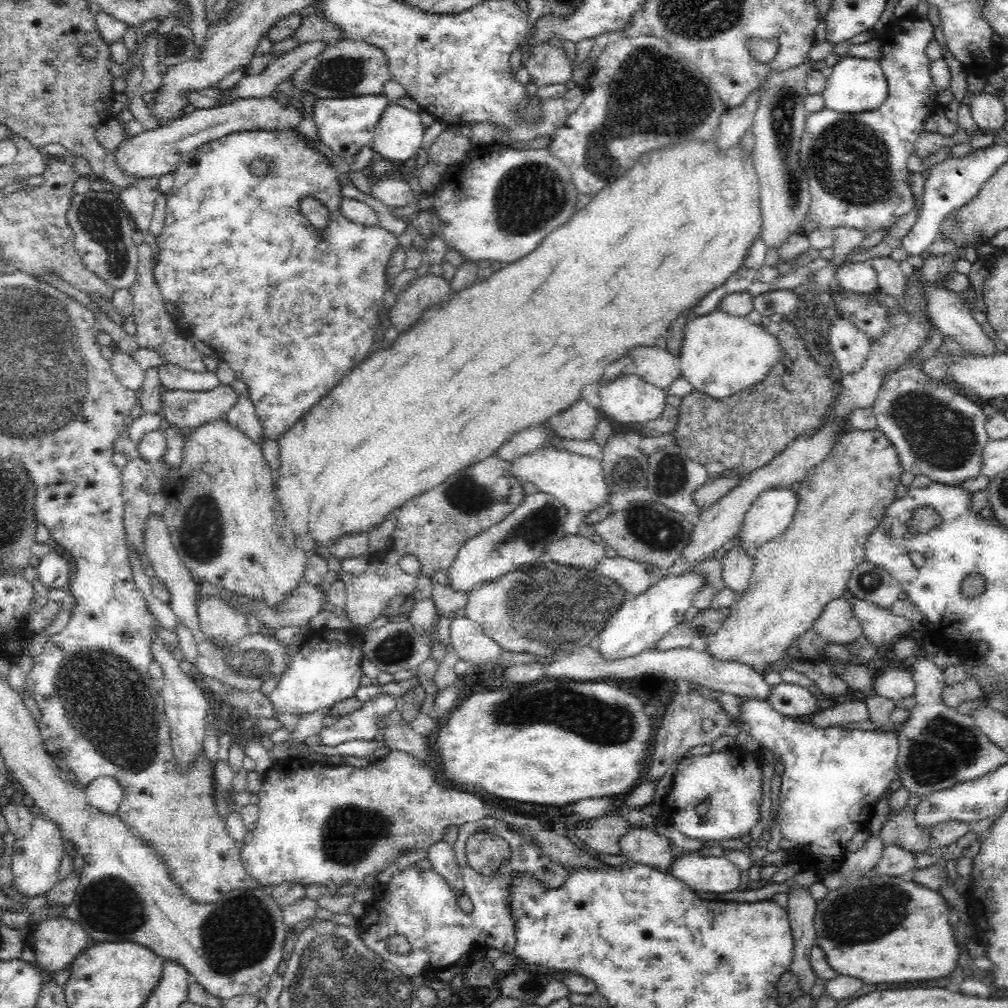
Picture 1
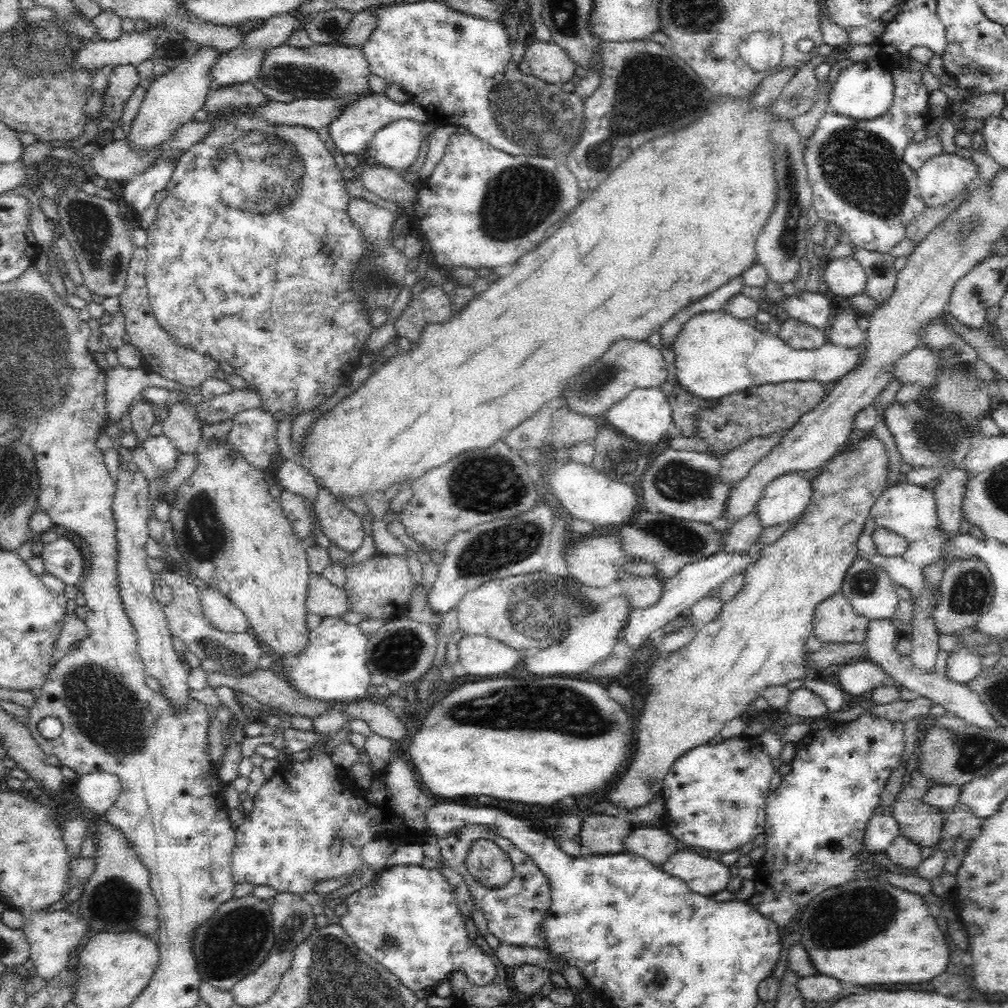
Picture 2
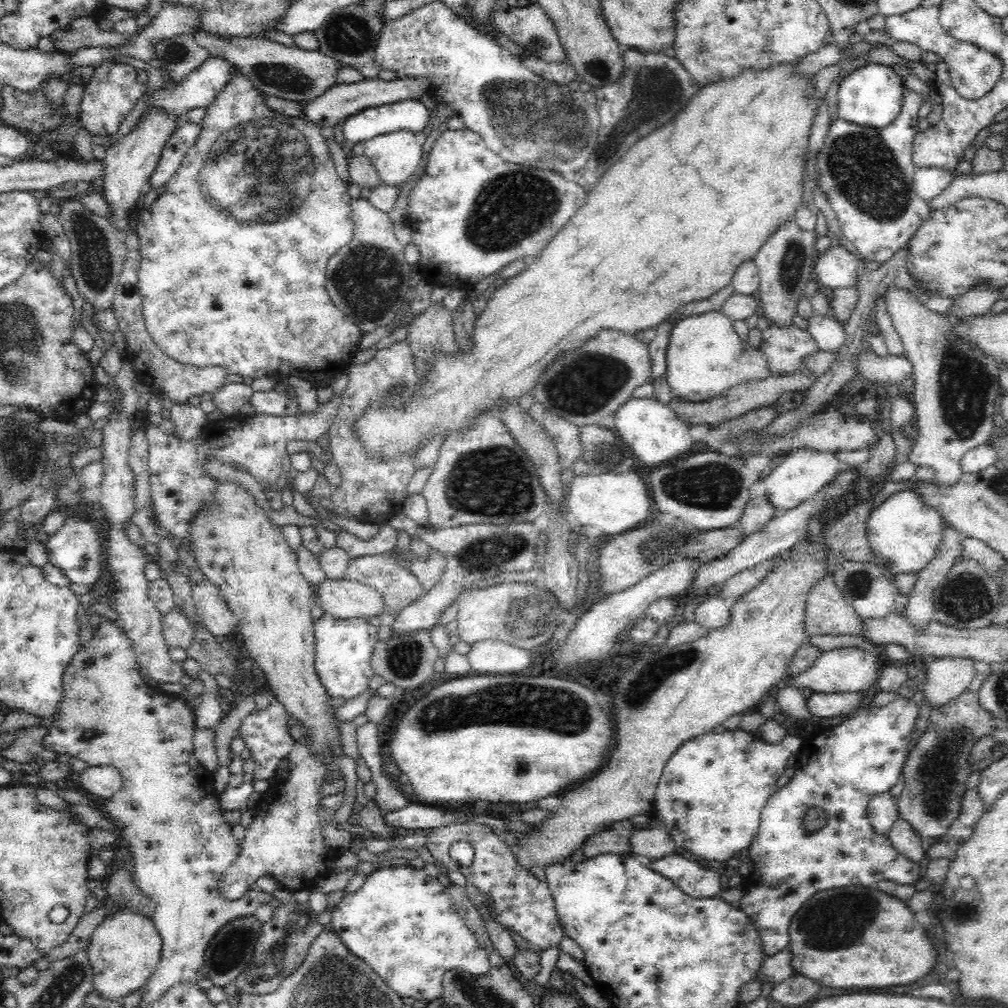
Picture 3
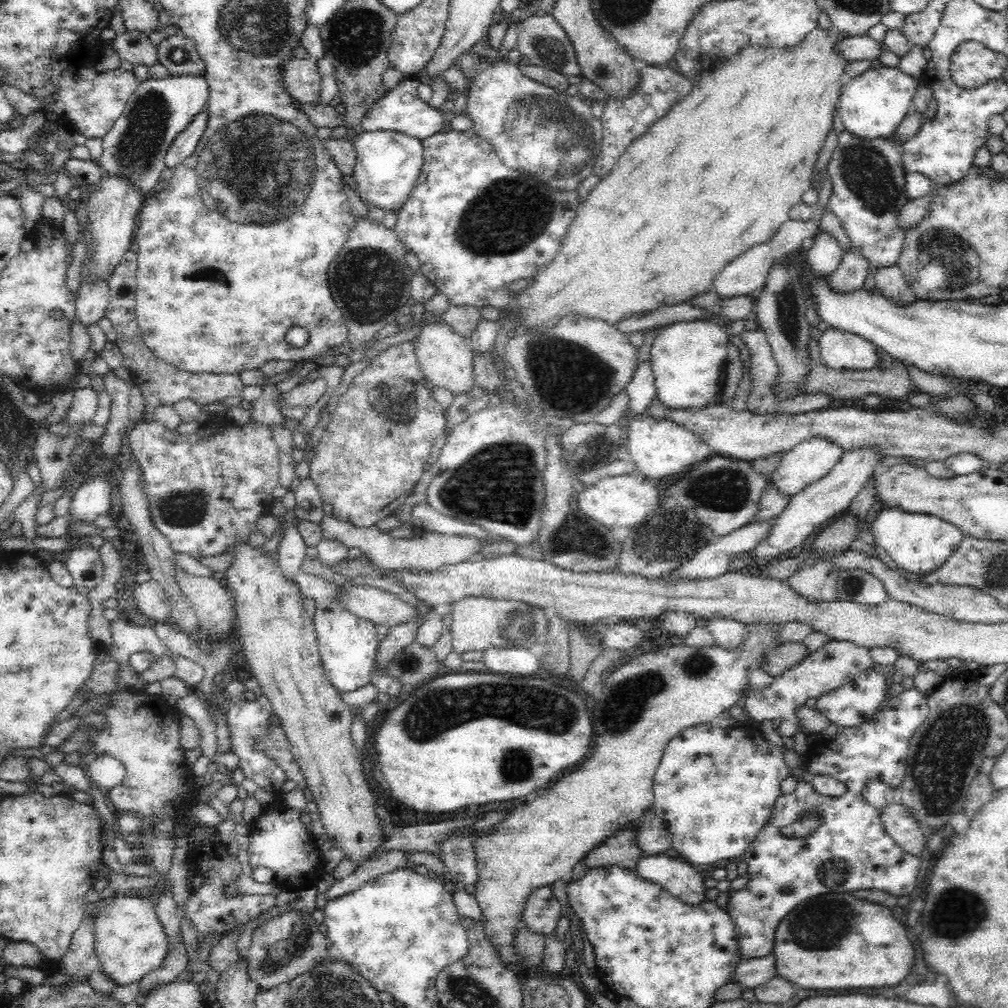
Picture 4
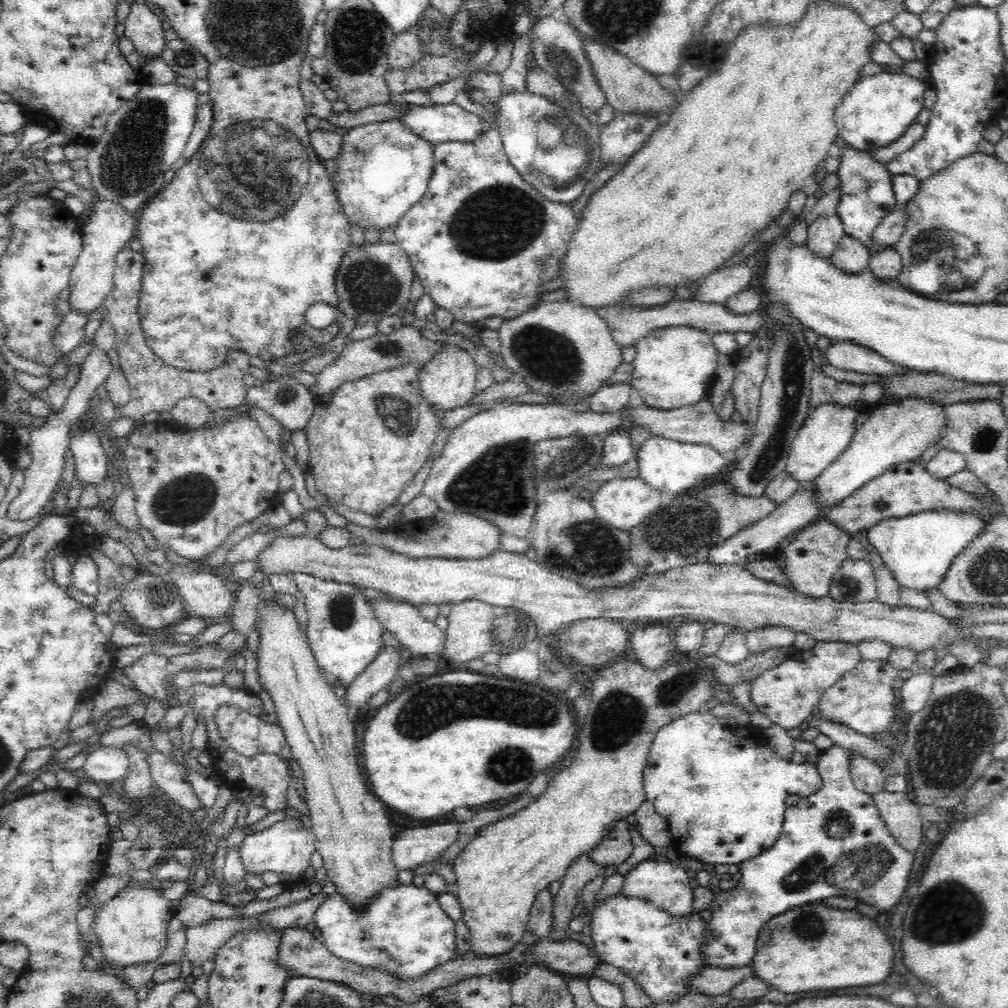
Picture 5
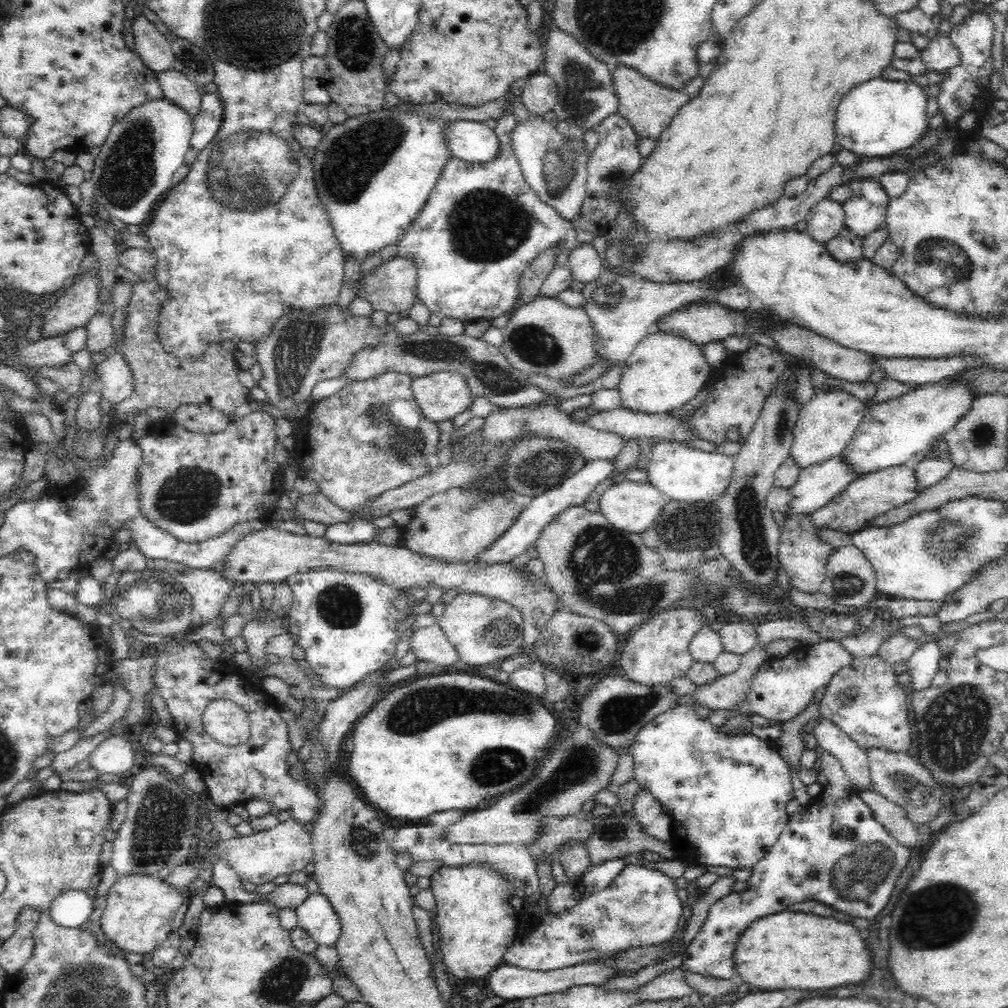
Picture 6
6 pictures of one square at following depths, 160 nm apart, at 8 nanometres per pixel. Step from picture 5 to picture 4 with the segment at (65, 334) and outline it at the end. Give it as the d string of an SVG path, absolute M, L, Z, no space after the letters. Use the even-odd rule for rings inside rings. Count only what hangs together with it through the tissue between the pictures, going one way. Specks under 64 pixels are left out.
M81 280L76 293L75 318L86 328L98 323L110 304L110 293L108 280L94 280L90 283Z

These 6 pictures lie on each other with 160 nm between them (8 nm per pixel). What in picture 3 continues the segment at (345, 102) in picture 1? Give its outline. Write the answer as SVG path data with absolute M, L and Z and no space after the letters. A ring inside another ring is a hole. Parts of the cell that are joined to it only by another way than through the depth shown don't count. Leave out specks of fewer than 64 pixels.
M420 100L394 101L392 104L383 104L365 108L342 121L343 137L350 144L356 145L375 136L389 134L390 132L411 131L416 134L422 131L430 118L430 110Z

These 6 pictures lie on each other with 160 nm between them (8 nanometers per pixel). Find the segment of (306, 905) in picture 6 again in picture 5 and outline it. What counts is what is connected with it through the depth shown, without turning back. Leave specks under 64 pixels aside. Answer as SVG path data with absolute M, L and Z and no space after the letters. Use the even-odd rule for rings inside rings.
M398 884L389 887L369 900L369 904L361 910L355 910L340 894L327 896L319 905L314 915L315 928L320 928L323 944L328 951L341 960L350 961L360 966L378 969L398 979L417 979L428 974L438 965L453 961L456 948L456 927L454 920L442 910L438 902L438 894L423 887L411 884Z

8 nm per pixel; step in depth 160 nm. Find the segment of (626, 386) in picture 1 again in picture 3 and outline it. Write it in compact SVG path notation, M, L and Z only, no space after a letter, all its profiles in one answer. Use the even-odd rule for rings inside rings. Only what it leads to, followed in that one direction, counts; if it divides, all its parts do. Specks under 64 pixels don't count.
M632 396L623 406L613 413L614 431L632 448L632 453L644 466L662 466L678 456L694 452L695 441L688 440L688 426L680 420L669 405L662 405L655 397L638 398Z

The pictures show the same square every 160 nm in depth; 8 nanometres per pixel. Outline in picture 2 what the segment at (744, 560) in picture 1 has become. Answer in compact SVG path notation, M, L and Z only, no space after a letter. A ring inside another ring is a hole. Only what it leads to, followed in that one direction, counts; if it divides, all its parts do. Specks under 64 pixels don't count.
M756 510L743 516L731 529L725 538L722 550L727 553L746 554L747 550L754 545L756 538L762 532L762 525L758 521Z

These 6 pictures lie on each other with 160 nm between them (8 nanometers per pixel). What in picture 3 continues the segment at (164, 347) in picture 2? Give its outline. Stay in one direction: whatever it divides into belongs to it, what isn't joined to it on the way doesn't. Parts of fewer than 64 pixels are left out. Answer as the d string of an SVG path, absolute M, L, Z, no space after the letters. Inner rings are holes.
M139 250L128 252L124 270L116 284L112 308L118 319L119 329L126 336L128 341L128 361L133 366L133 372L137 381L144 383L148 388L162 388L166 397L174 403L187 403L193 396L203 393L214 393L226 383L227 373L221 367L199 368L192 365L179 364L178 361L170 359L162 352L158 345L151 339L147 332L146 322L143 319L143 304L138 292L139 278L137 277L140 268L142 255Z

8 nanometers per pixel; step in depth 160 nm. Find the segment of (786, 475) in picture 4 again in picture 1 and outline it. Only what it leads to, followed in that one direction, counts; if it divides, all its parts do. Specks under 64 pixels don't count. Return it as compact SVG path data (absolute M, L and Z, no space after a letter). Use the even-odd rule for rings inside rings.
M790 487L766 489L745 514L736 535L737 544L731 549L742 549L748 557L754 558L763 544L788 528L796 507L797 494Z

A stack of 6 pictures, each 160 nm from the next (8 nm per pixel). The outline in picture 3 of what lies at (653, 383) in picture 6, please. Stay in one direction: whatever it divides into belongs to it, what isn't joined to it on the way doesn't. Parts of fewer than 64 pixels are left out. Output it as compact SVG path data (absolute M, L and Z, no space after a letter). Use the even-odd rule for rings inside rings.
M721 310L706 311L678 320L678 324L671 332L670 344L667 345L668 368L665 373L671 392L676 397L690 402L705 402L724 394L732 386L740 386L745 382L759 381L772 376L760 346L755 349L748 344L748 340L742 343L734 323Z

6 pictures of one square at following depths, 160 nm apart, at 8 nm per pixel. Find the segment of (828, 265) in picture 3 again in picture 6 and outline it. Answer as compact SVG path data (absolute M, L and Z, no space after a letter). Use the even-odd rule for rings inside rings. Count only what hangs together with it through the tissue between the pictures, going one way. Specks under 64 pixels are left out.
M828 198L818 201L805 218L806 234L823 245L838 236L844 228L845 212L842 205Z

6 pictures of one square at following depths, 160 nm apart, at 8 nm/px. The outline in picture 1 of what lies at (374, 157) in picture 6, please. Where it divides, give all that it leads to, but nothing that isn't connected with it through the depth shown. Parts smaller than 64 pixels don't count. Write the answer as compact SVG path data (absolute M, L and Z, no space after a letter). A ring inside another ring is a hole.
M389 102L378 120L372 140L373 150L378 150L386 160L408 160L420 151L425 129L418 113L397 102Z

